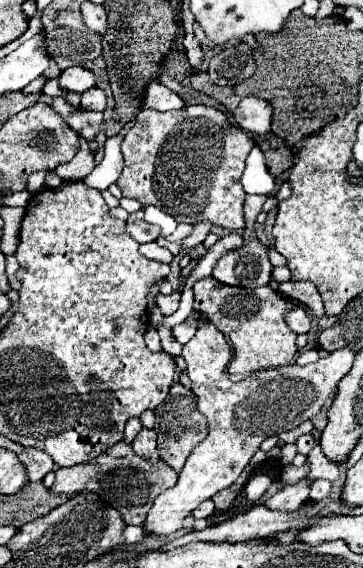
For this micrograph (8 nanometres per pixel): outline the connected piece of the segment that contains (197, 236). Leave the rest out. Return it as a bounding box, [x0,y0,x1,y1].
[182,220,212,250]

